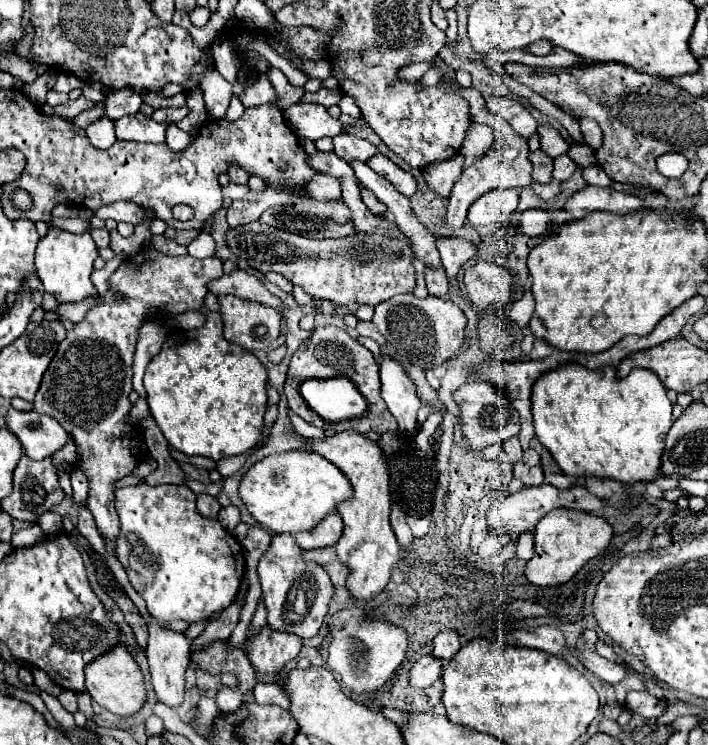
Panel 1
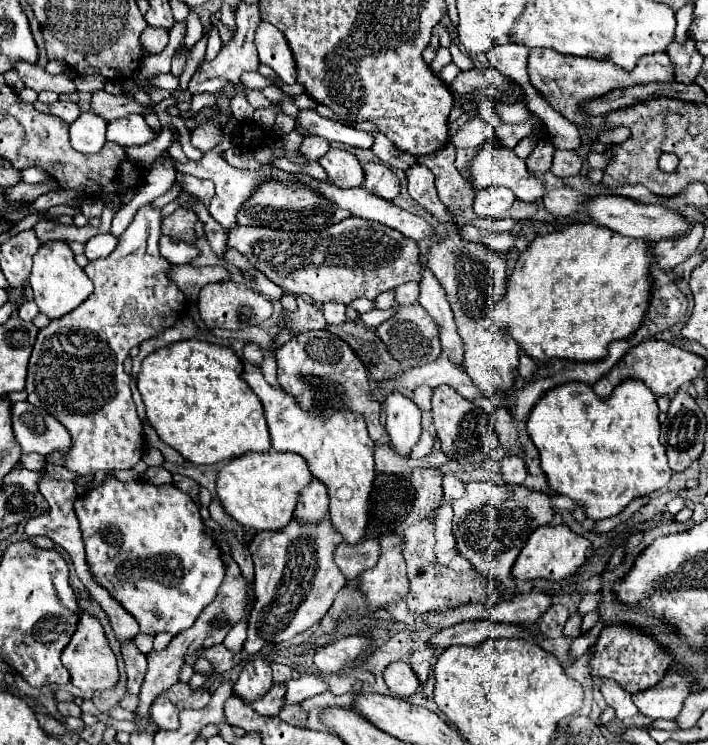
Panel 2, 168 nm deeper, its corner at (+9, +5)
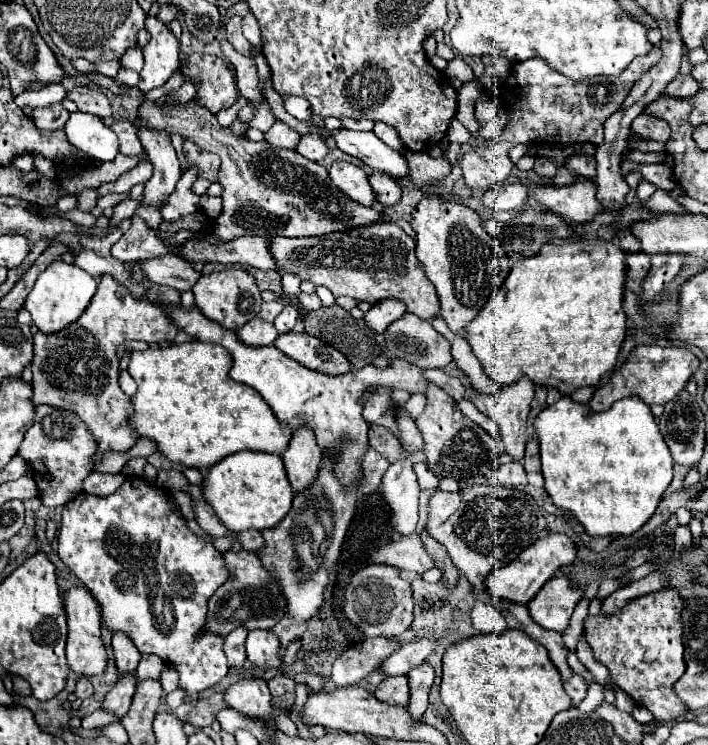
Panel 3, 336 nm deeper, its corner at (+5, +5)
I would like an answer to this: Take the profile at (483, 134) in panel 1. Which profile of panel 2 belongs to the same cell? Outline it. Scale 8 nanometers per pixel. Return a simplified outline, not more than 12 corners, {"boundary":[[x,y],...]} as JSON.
{"boundary":[[481,116],[453,136],[455,148],[483,146],[493,128]]}

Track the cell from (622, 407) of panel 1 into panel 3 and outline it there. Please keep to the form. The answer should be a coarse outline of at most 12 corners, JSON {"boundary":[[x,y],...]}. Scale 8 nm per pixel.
{"boundary":[[639,396],[539,412],[547,494],[591,536],[651,518],[673,460]]}

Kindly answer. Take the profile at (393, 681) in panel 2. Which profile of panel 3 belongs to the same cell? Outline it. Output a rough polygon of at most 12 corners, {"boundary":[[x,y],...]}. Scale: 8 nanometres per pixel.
{"boundary":[[407,676],[385,678],[375,696],[387,704],[409,704]]}

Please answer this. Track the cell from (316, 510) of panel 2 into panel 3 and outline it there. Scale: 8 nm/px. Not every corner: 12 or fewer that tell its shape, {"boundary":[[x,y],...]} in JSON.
{"boundary":[[309,430],[289,442],[283,462],[295,494],[313,486],[321,450]]}

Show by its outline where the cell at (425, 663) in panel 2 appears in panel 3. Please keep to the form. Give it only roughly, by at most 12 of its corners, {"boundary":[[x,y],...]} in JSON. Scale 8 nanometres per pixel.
{"boundary":[[429,664],[411,670],[409,712],[415,720],[427,710],[435,670]]}

